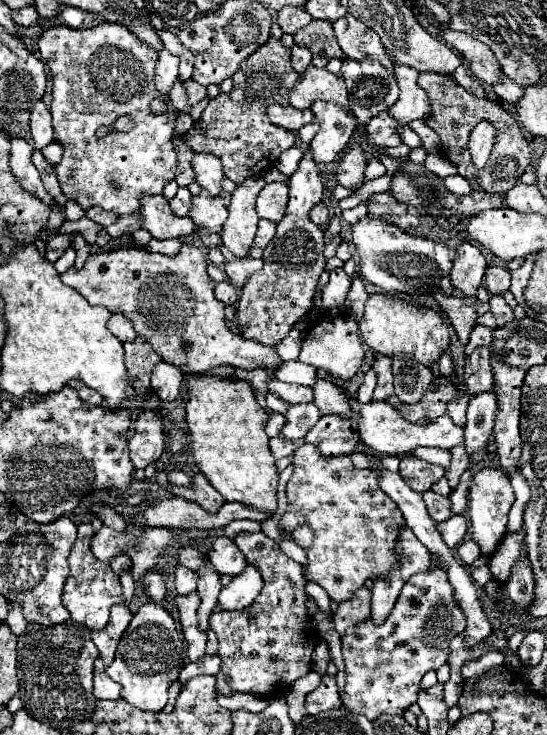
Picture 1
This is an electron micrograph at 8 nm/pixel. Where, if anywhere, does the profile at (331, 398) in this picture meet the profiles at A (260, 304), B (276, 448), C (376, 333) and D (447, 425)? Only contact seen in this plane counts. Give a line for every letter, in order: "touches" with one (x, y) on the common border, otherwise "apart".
A: apart
B: apart
C: apart
D: touches (348, 402)

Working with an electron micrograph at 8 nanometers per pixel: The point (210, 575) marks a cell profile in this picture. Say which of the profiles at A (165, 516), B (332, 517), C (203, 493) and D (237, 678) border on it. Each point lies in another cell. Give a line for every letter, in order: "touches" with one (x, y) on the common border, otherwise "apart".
A: apart
B: apart
C: apart
D: touches (208, 620)

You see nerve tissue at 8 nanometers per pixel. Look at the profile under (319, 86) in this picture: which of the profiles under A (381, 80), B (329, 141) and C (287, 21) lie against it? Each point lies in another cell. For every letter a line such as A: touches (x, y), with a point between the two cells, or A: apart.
A: touches (346, 89)
B: touches (328, 100)
C: apart

